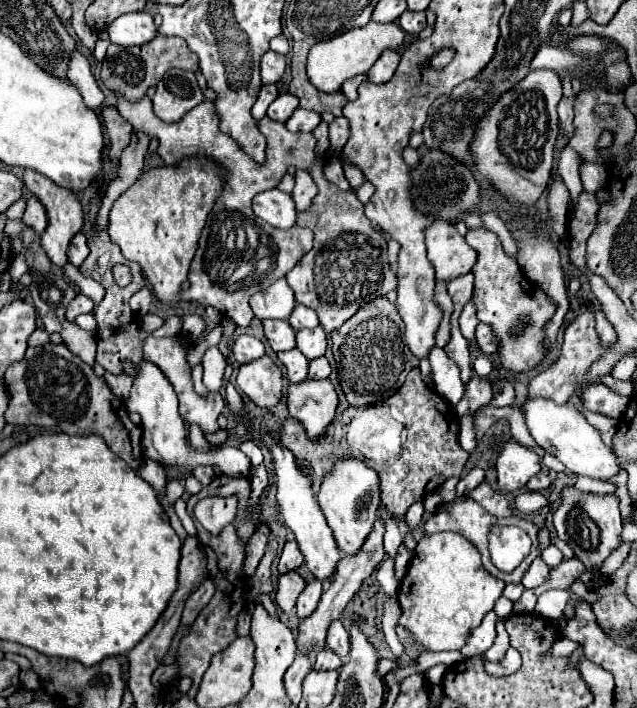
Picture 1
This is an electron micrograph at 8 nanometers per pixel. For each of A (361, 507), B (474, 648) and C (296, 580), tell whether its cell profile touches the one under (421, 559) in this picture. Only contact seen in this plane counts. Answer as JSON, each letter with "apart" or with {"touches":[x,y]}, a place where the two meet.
{"A":"apart","B":{"touches":[475,628]},"C":"apart"}

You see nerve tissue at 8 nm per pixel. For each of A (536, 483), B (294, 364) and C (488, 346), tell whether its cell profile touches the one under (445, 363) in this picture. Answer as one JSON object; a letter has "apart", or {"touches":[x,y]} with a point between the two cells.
{"A":"apart","B":"apart","C":"apart"}

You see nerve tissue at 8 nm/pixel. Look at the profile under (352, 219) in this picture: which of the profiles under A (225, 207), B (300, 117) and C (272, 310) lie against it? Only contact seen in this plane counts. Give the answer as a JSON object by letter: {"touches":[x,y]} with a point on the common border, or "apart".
{"A":{"touches":[305,252]},"B":{"touches":[316,125]},"C":{"touches":[291,289]}}

